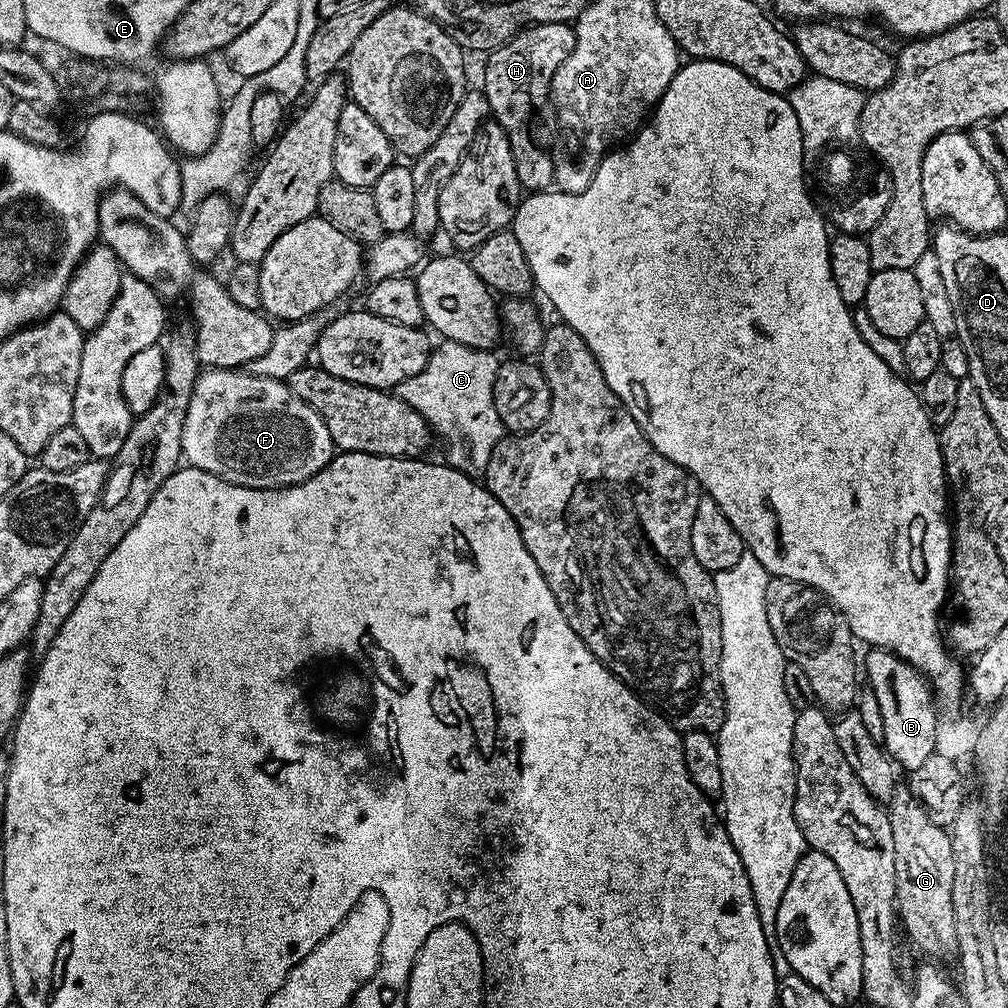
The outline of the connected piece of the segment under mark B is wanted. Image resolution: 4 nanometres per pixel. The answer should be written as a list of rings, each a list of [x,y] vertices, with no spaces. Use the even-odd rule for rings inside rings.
[[[869,647],[862,656],[862,676],[867,687],[872,688],[882,710],[884,751],[900,765],[905,773],[911,774],[930,758],[935,750],[937,708],[933,690],[925,673],[912,664],[906,663],[885,648]]]

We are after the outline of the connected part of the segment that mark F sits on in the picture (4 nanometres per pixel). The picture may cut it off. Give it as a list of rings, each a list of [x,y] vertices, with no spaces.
[[[208,368],[201,371],[200,377],[194,382],[194,394],[190,394],[190,406],[186,406],[186,422],[182,426],[180,450],[183,459],[191,467],[206,470],[210,474],[222,478],[228,484],[237,484],[247,488],[289,488],[295,484],[301,484],[322,471],[332,461],[334,455],[334,445],[330,438],[330,430],[326,430],[326,422],[322,422],[319,414],[309,404],[302,402],[302,398],[298,398],[298,394],[294,394],[294,390],[290,390],[285,381],[275,380],[269,376],[256,376],[247,370],[235,368]]]

